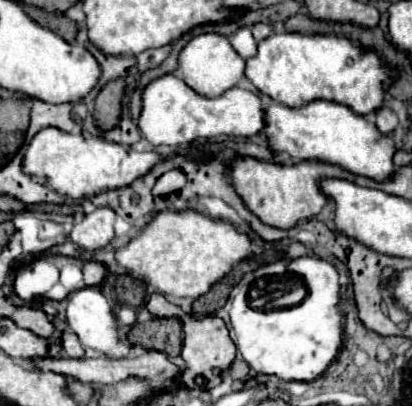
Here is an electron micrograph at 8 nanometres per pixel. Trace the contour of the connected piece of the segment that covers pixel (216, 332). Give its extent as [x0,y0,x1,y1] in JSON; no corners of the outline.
[146,294,236,390]

